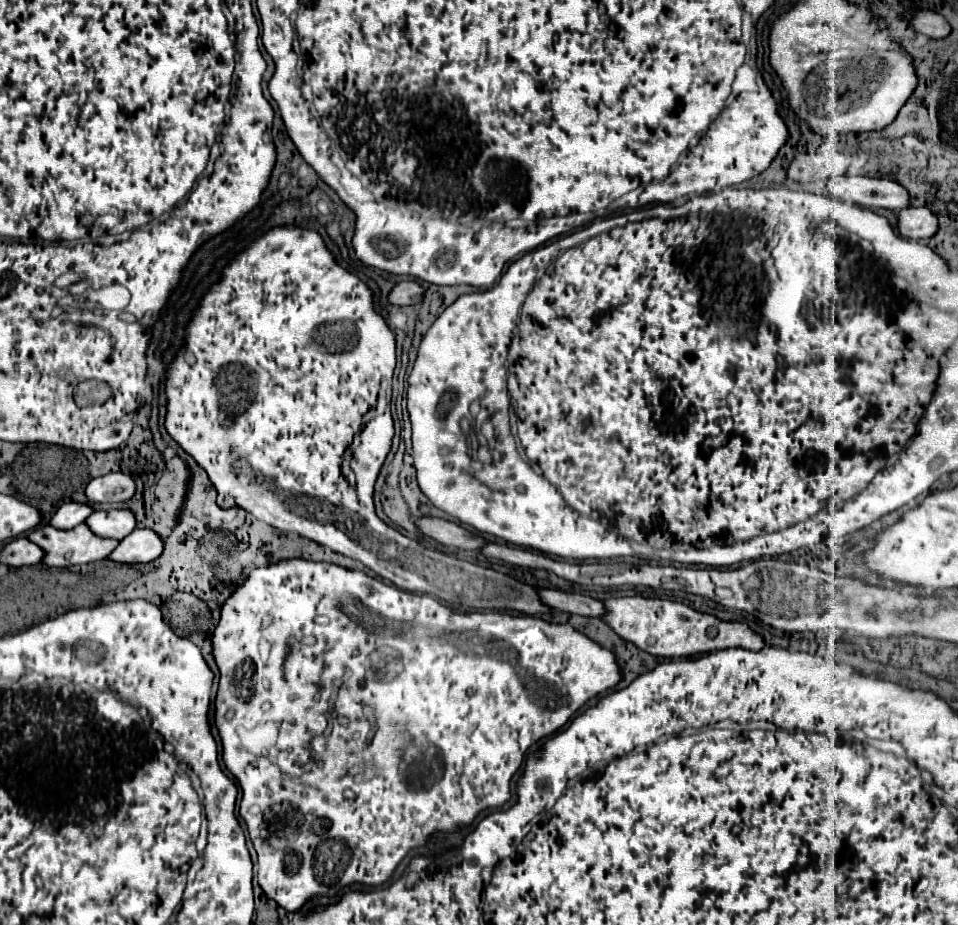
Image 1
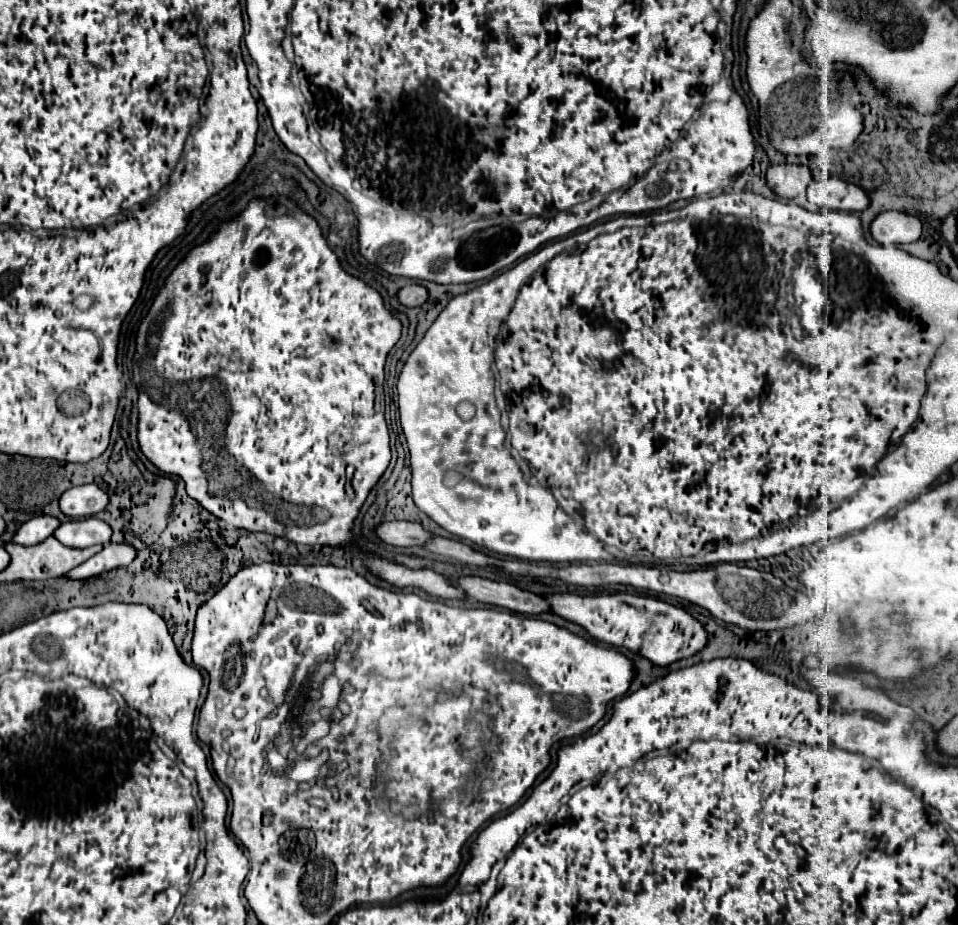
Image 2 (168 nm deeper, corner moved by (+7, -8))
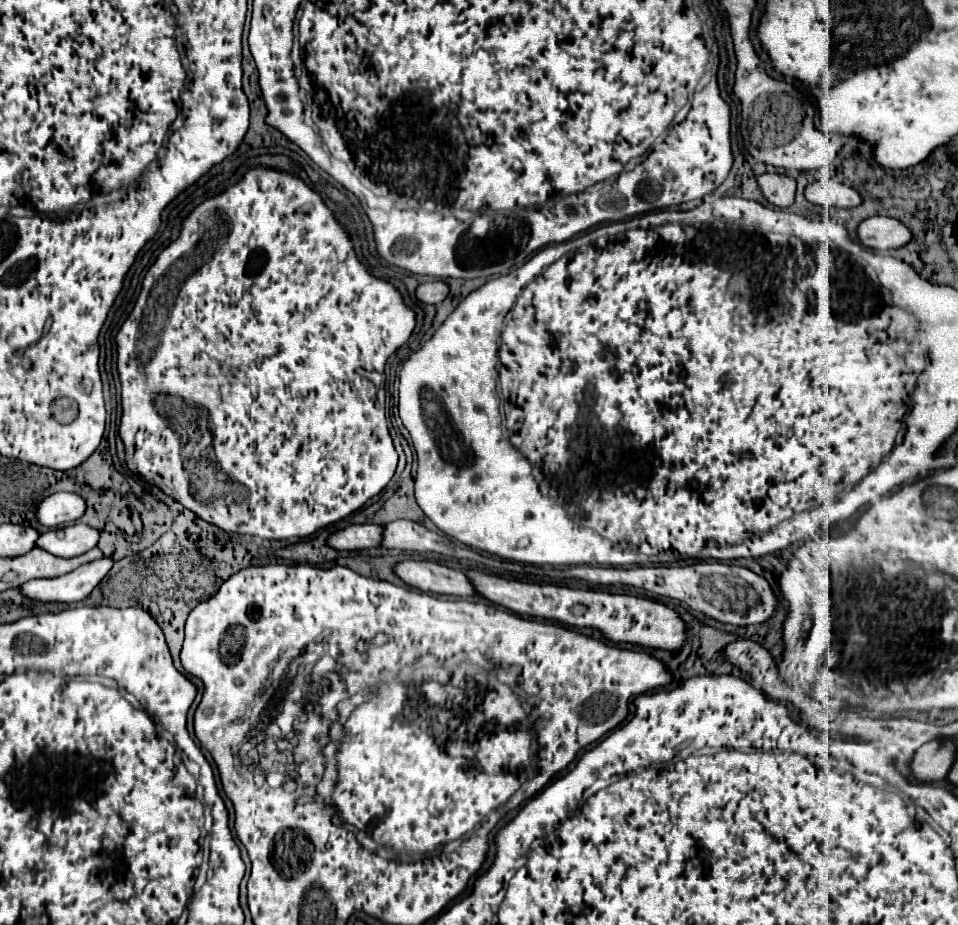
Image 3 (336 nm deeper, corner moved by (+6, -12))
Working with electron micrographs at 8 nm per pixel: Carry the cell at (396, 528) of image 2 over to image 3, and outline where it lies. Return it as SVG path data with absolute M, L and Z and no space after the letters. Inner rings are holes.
M350 524L338 532L332 532L326 544L334 550L362 550L374 548L382 542L382 528L374 524Z

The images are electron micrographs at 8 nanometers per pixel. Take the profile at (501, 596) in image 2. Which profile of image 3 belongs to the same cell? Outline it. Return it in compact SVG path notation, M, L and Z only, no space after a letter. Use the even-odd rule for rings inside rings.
M404 560L394 566L394 574L412 588L434 594L474 596L474 588L462 570L446 568L430 560Z

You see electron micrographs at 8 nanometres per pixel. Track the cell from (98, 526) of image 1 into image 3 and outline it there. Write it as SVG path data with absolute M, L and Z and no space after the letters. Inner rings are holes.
M70 524L64 528L52 528L38 536L36 546L60 558L74 558L98 544L98 532L86 524Z

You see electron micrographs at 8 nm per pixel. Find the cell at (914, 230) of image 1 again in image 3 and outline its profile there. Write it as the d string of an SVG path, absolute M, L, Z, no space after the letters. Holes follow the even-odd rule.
M872 216L860 222L858 240L872 250L892 250L908 244L912 240L912 232L896 218Z

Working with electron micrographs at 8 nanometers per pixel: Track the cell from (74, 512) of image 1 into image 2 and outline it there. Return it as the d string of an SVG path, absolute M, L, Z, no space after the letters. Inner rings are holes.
M37 516L27 520L25 524L21 524L21 528L17 530L17 534L13 536L13 542L23 544L23 546L33 546L43 542L45 538L53 536L55 528L59 528L61 520L55 516Z

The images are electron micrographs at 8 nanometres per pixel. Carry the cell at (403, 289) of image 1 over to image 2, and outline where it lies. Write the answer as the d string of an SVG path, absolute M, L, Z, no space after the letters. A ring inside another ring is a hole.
M411 284L411 286L403 286L399 292L397 292L397 300L401 306L407 306L407 308L419 308L425 300L427 300L427 290L419 284Z

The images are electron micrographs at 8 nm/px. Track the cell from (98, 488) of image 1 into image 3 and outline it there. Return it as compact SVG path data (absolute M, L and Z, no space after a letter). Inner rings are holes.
M56 492L44 498L36 508L36 520L42 526L54 528L60 524L76 522L86 510L86 502L72 492Z

